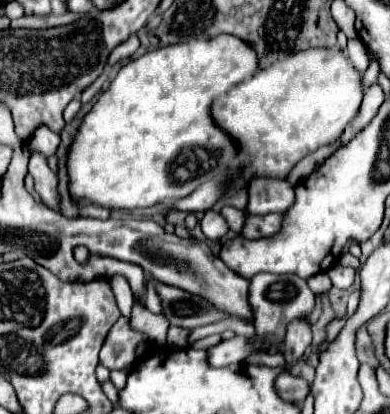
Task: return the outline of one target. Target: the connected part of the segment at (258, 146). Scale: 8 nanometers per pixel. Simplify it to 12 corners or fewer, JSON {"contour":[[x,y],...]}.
{"contour":[[336,47],[260,69],[212,105],[242,173],[284,179],[358,113]]}

